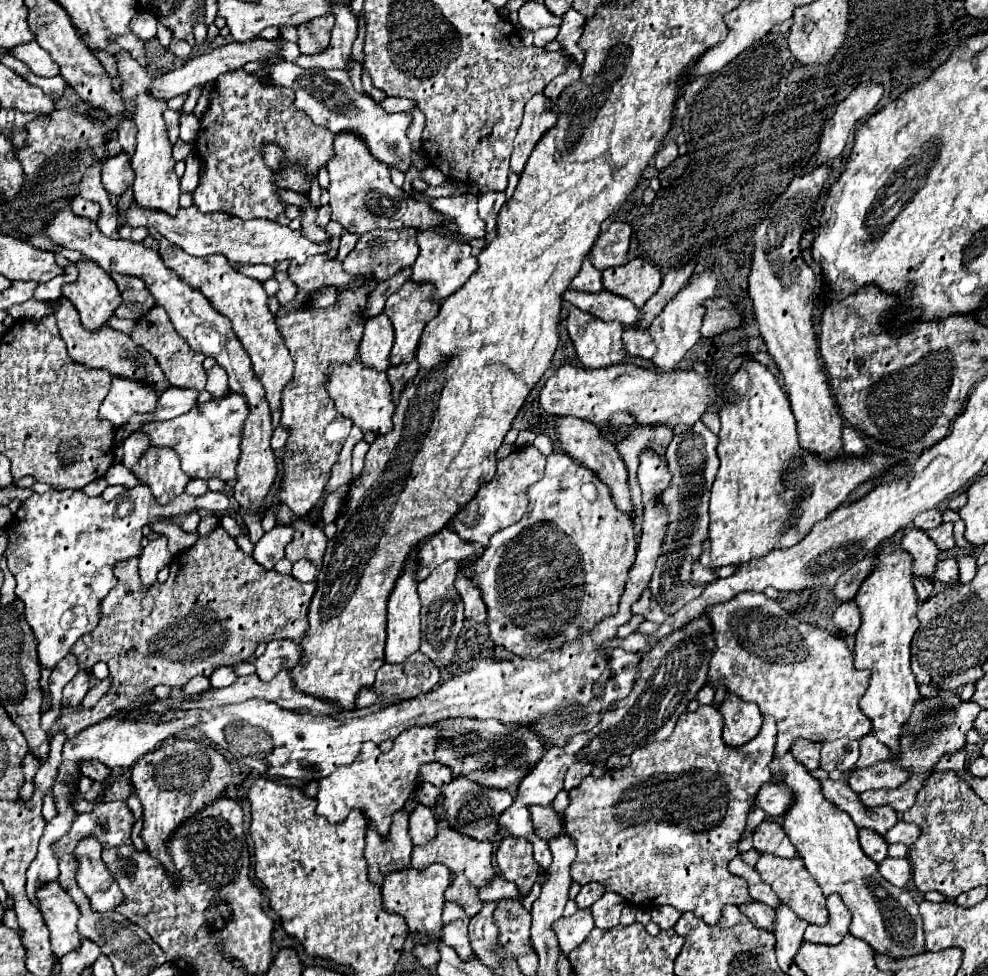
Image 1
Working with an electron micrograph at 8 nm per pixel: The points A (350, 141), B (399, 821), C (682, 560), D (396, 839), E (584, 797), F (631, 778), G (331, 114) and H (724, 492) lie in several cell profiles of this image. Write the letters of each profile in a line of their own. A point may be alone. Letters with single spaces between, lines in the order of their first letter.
A
B D
C
E F
G
H

